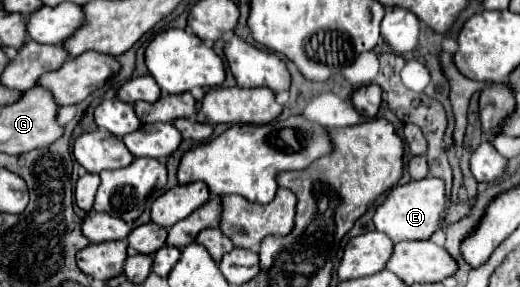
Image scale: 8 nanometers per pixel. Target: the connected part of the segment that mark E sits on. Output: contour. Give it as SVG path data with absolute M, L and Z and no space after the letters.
M424 178L424 180L412 180L406 186L398 186L390 192L386 202L378 206L374 214L376 230L390 236L392 242L402 240L428 240L436 230L442 228L442 214L446 210L446 188L442 178Z

